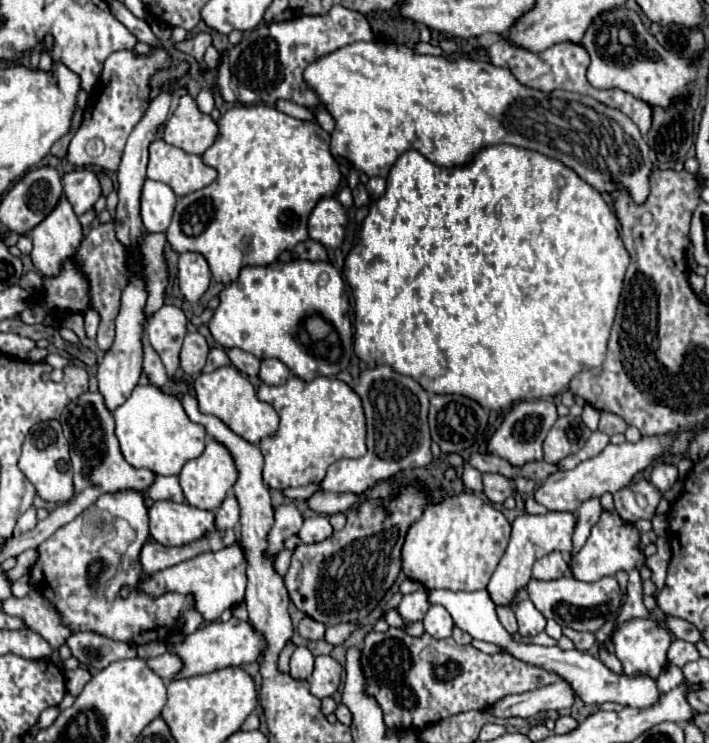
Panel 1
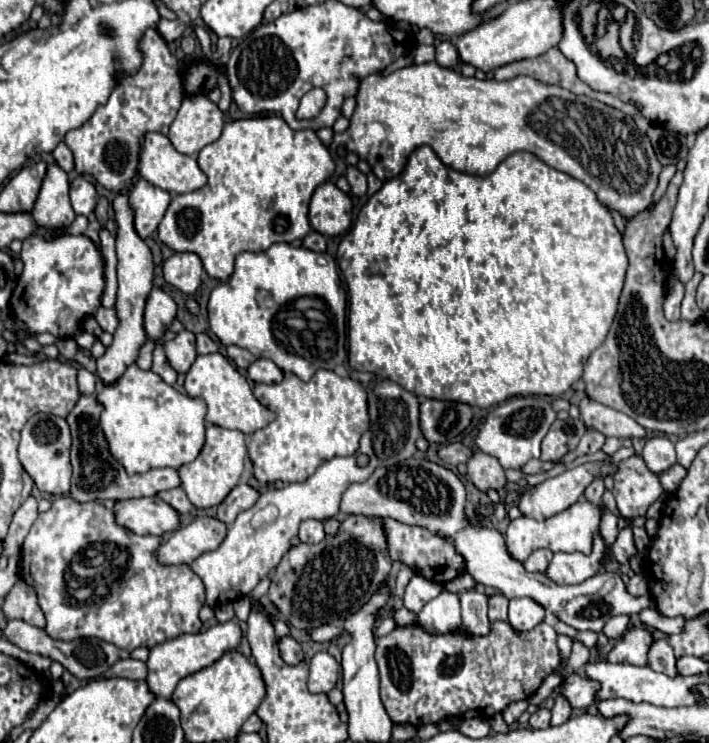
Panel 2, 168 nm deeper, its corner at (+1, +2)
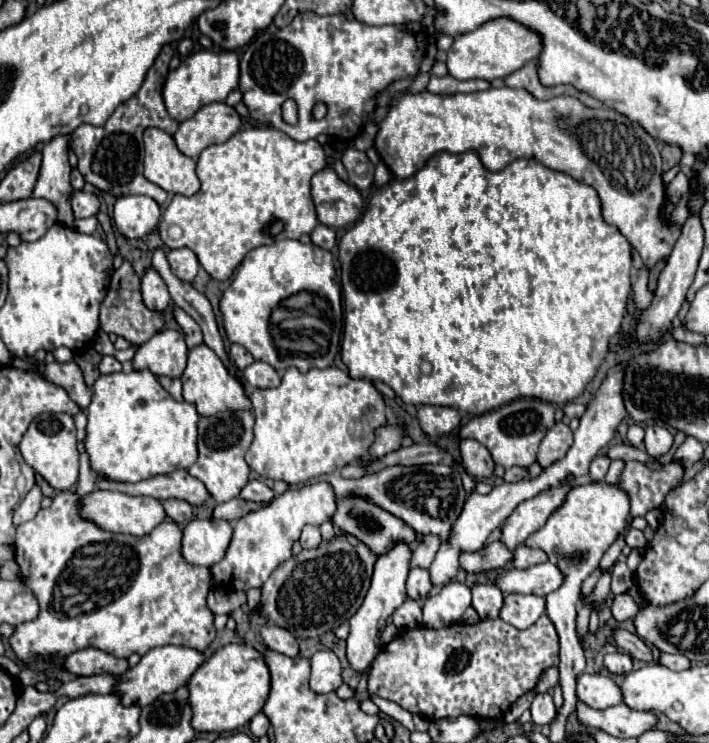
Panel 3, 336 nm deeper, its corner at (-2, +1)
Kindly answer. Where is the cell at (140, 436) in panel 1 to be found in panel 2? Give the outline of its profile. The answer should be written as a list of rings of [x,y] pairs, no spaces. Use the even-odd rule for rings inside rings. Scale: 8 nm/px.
[[[131,364],[127,372],[111,386],[103,386],[97,400],[105,406],[101,426],[111,454],[129,474],[151,468],[181,468],[193,462],[205,444],[205,402],[181,394],[165,384],[155,372],[145,372]]]

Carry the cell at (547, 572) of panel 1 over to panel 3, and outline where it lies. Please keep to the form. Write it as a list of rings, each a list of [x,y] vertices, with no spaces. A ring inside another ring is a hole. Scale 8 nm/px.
[[[518,545],[514,549],[512,567],[516,567],[516,569],[528,569],[528,567],[544,563],[544,561],[548,561],[548,557],[546,557],[546,553],[542,549],[532,549],[532,547],[526,547],[526,545]]]

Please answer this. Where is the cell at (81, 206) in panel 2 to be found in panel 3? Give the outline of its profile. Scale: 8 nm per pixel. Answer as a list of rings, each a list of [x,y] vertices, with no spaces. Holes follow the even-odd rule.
[[[74,191],[72,197],[72,213],[76,219],[84,219],[84,217],[92,217],[98,213],[100,201],[96,195],[86,193],[86,191]]]

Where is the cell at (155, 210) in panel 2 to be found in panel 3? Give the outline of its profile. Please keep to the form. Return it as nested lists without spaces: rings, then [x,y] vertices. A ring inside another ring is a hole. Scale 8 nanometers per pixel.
[[[126,195],[114,203],[114,223],[124,237],[142,239],[156,229],[160,211],[160,205],[152,197]]]

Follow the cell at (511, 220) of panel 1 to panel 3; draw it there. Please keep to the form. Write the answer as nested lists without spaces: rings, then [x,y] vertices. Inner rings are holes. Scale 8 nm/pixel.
[[[476,151],[460,155],[436,153],[426,167],[418,171],[418,177],[412,175],[380,187],[370,199],[362,219],[342,235],[338,247],[344,295],[344,337],[340,355],[342,363],[348,367],[348,375],[352,379],[368,377],[368,381],[382,381],[390,385],[404,403],[444,405],[472,415],[482,415],[520,397],[536,397],[548,403],[566,405],[582,395],[608,353],[610,337],[620,331],[630,295],[632,247],[616,227],[610,227],[602,219],[600,199],[594,187],[584,185],[566,173],[552,171],[534,159],[516,159],[506,169],[492,173],[486,171]],[[426,363],[430,365],[428,371],[424,369]]]

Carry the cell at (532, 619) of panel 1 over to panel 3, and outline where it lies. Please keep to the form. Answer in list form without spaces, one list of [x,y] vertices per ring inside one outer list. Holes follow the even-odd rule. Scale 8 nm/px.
[[[508,593],[504,595],[504,605],[500,609],[500,619],[514,625],[516,629],[528,629],[536,623],[536,619],[544,613],[546,601],[538,595],[520,595]]]

